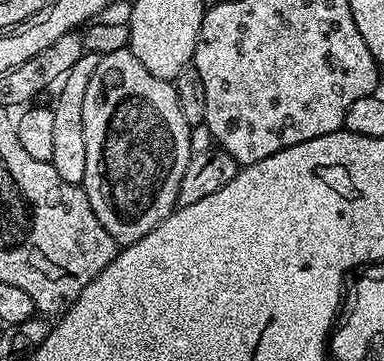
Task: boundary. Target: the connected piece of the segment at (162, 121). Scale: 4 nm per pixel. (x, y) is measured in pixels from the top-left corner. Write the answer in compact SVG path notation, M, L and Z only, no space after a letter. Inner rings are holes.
M128 47L118 49L114 53L101 55L94 74L90 77L90 85L86 85L86 97L82 97L82 129L86 133L86 177L82 186L90 201L90 209L94 209L98 221L102 221L106 233L110 233L110 237L114 237L117 244L136 243L142 237L146 237L146 233L150 233L150 229L158 226L171 211L176 210L178 185L182 185L182 173L186 173L186 165L193 156L192 128L189 127L186 117L182 117L182 109L178 105L178 93L175 86L169 80L154 77L154 73L150 73L150 69L146 69L146 65L142 65L142 61L138 61L138 57L134 57L134 53Z

